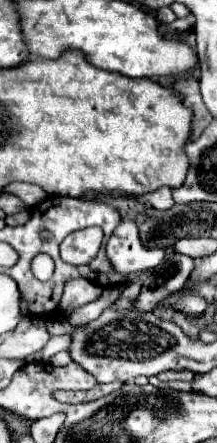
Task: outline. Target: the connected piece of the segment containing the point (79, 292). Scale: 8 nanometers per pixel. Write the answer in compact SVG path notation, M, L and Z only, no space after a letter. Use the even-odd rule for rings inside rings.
M71 279L65 285L65 293L63 293L63 299L61 299L61 311L65 311L65 315L69 315L73 309L99 299L101 293L103 293L103 289L93 285L91 281Z

